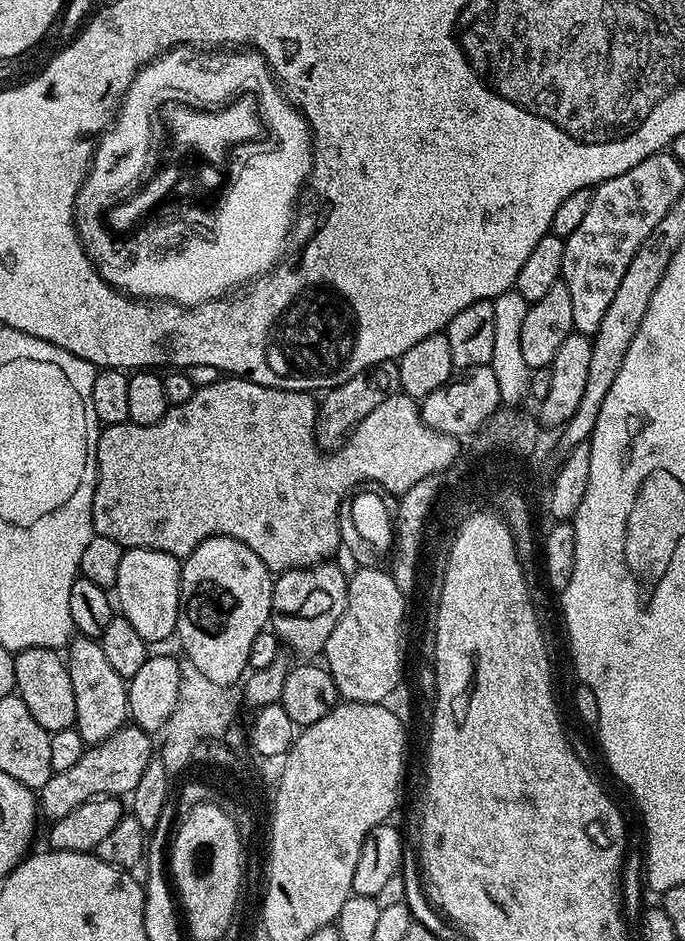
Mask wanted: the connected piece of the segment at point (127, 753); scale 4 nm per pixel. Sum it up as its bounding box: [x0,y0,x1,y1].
[38,726,154,821]

